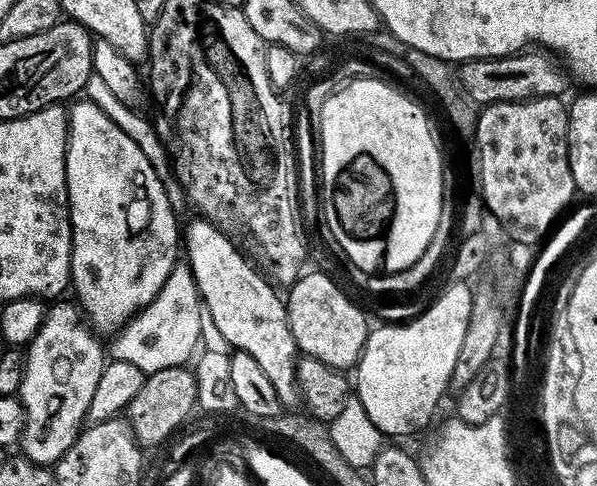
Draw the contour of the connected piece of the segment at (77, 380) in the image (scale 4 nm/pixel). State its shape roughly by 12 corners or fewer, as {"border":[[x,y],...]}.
{"border":[[50,304],[24,350],[19,449],[76,443],[107,367],[90,322]]}

